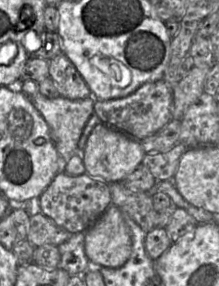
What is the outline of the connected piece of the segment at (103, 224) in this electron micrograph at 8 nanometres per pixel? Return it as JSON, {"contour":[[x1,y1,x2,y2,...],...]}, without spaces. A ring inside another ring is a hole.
{"contour":[[111,204,85,232,85,254,93,266,121,268,130,258,132,236,122,211]]}

